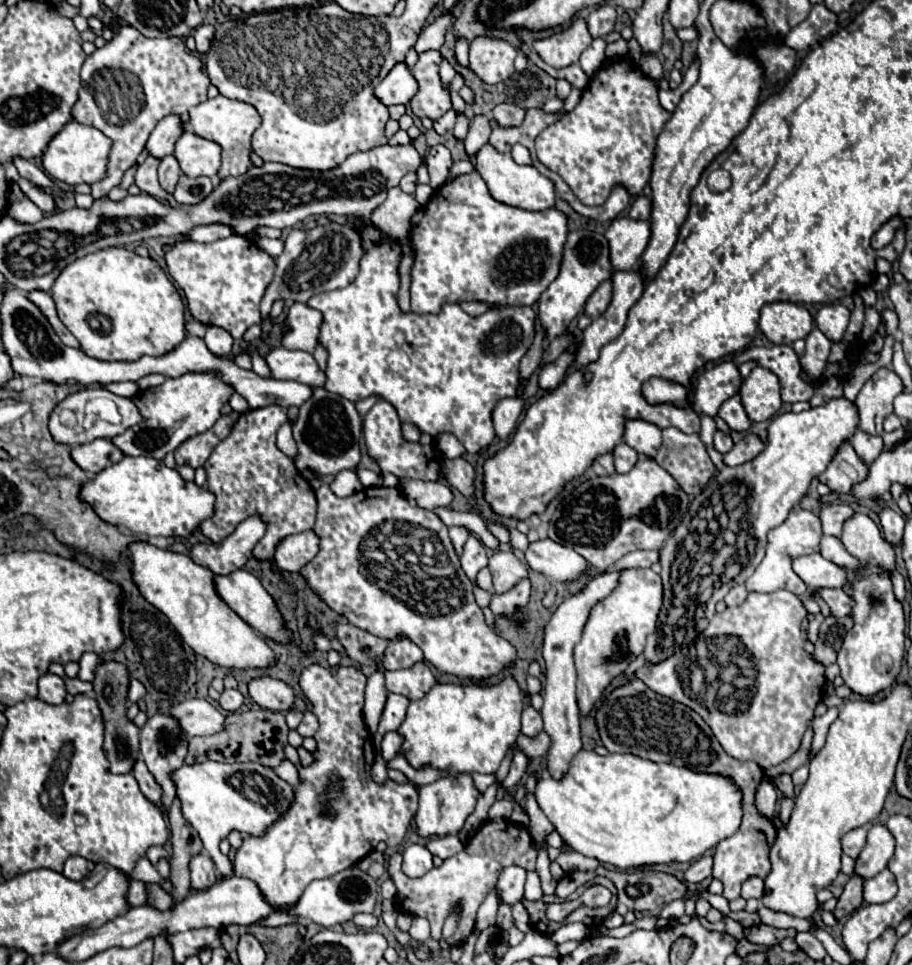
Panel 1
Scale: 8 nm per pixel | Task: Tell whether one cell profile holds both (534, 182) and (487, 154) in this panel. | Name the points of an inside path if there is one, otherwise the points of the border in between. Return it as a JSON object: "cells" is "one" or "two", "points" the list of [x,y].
{"cells":"one","points":[[509,176]]}

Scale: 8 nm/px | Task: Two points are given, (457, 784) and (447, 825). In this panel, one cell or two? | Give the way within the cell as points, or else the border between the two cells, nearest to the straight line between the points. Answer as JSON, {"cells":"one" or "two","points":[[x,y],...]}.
{"cells":"one","points":[[454,805]]}

